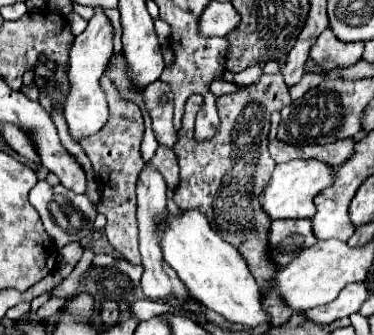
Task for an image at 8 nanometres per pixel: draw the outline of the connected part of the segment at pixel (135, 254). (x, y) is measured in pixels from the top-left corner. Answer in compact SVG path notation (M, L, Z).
M108 77L100 79L100 85L108 97L110 117L104 129L100 129L94 135L88 135L80 139L80 145L84 153L88 155L94 175L102 183L102 199L98 203L98 213L106 215L108 223L104 227L104 233L110 241L110 245L130 263L140 265L140 251L138 251L138 229L136 229L136 181L140 175L140 169L144 167L144 161L140 157L140 143L144 137L144 119L140 109L130 109L130 103L122 99L112 85Z

